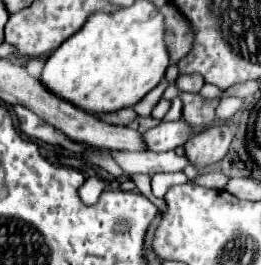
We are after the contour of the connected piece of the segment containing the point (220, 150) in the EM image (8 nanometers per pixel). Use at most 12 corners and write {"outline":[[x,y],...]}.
{"outline":[[209,127],[185,143],[195,167],[227,155],[235,131]]}

